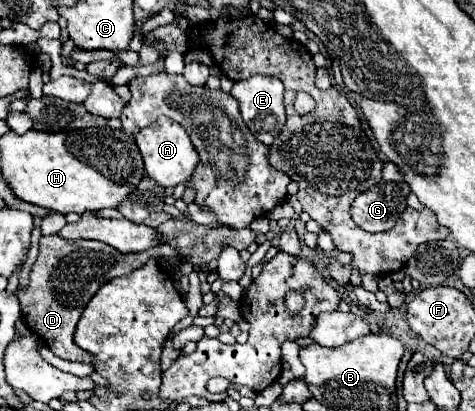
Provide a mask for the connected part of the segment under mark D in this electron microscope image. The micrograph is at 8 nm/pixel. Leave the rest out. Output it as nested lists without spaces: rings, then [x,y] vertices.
[[[58,234],[40,238],[40,256],[34,262],[28,278],[28,286],[16,290],[16,296],[22,306],[22,318],[26,326],[60,358],[70,362],[94,362],[92,354],[76,348],[74,330],[76,324],[96,294],[96,290],[112,278],[130,274],[136,268],[144,266],[150,258],[166,258],[172,262],[180,262],[176,250],[168,244],[156,246],[152,250],[144,250],[140,254],[120,254],[116,248],[98,242],[98,240],[64,240]]]

